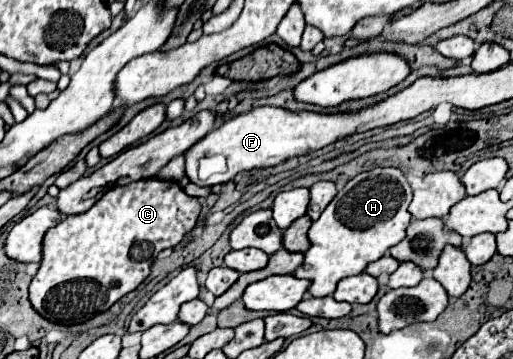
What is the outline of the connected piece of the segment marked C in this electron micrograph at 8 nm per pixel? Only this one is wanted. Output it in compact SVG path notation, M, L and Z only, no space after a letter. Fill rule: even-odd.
M141 179L137 183L131 183L131 185L125 185L125 187L115 187L111 191L107 191L89 211L81 213L81 215L71 215L71 217L65 217L59 225L55 225L51 231L47 231L45 239L43 239L43 257L41 257L41 265L39 265L39 271L37 275L33 277L31 285L29 285L29 303L31 307L43 315L47 321L53 321L53 323L61 323L61 325L75 325L75 323L83 323L87 319L91 319L93 315L97 313L103 313L107 311L115 301L119 301L121 297L125 297L127 293L131 293L133 289L137 289L141 285L141 281L145 281L145 277L149 275L149 269L155 261L155 257L167 249L167 247L175 247L177 243L183 241L183 237L195 227L197 223L197 217L199 217L199 211L201 211L201 203L197 197L189 197L185 195L185 191L175 183L175 181L161 181L161 179Z

